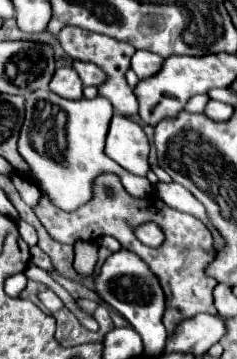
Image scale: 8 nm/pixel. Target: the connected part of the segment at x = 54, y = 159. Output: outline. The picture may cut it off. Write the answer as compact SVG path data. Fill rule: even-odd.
M35 90L27 96L25 122L19 136L19 154L29 166L31 178L49 196L51 204L65 212L73 212L93 198L93 182L99 174L117 174L127 194L133 198L145 198L153 192L153 186L139 176L127 174L117 162L105 156L105 136L113 118L113 106L105 98L93 100L65 100L51 90ZM59 116L65 122L65 146L59 148Z

